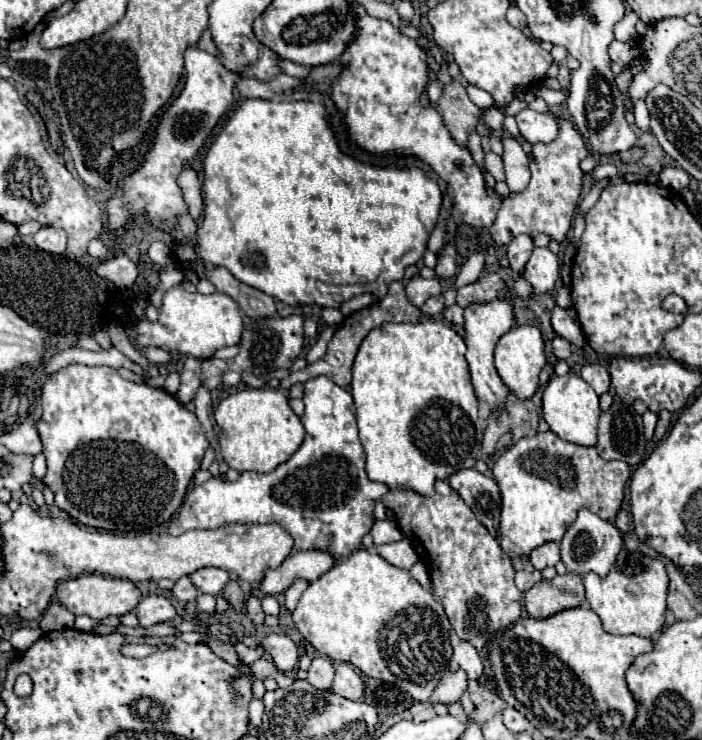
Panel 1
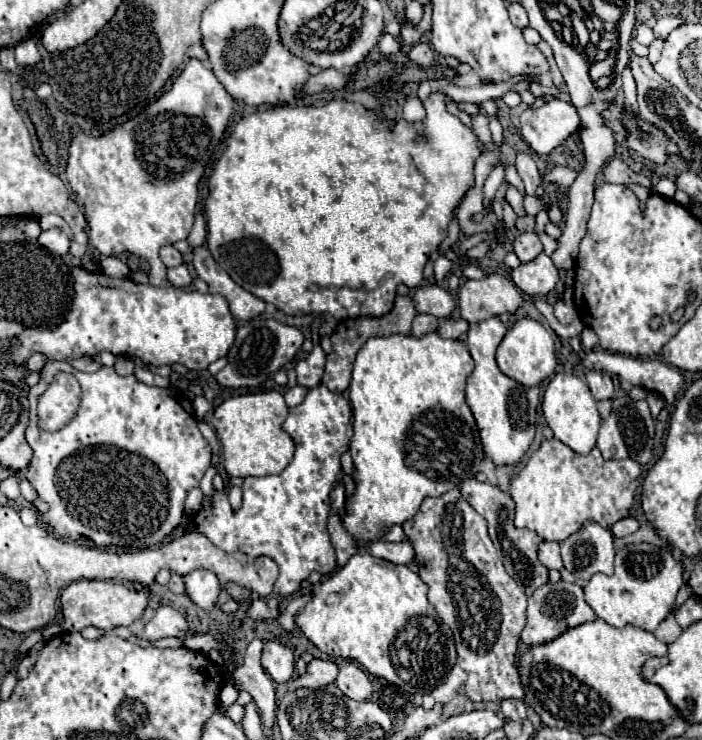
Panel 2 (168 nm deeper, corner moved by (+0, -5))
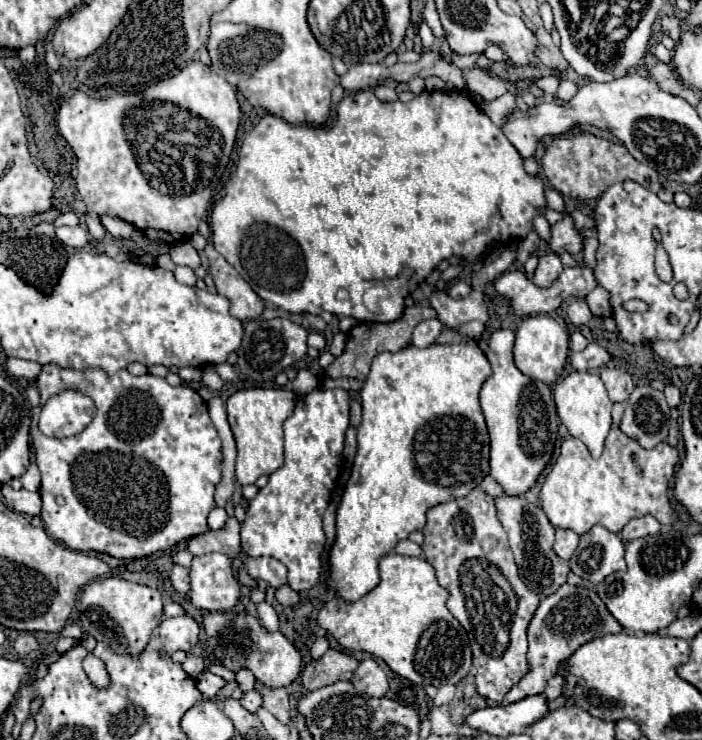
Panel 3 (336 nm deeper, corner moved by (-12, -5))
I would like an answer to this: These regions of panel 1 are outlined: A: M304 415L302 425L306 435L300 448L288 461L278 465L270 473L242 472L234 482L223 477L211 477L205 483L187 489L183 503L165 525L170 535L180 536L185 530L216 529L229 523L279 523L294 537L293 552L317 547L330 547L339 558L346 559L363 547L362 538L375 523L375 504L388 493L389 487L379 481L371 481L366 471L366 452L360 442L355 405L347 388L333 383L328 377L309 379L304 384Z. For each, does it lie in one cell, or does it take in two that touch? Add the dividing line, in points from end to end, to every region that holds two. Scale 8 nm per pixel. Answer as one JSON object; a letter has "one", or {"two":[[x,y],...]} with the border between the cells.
{"A":"one"}

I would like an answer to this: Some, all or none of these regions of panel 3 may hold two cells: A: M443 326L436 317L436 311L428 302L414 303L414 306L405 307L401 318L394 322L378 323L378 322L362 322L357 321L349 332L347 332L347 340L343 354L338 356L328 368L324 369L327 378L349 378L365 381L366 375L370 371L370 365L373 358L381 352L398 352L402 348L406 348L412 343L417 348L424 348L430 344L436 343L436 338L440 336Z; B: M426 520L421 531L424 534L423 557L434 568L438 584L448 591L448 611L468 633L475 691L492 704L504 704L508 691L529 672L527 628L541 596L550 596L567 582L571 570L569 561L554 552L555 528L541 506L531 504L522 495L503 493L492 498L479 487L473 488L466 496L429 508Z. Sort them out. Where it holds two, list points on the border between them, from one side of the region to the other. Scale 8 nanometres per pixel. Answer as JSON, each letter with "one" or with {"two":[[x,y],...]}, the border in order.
{"A":{"two":[[435,317],[422,319],[415,326],[411,333],[411,342]]},"B":{"two":[[493,498],[496,516],[505,531],[519,578],[529,589],[532,589],[540,596]]}}

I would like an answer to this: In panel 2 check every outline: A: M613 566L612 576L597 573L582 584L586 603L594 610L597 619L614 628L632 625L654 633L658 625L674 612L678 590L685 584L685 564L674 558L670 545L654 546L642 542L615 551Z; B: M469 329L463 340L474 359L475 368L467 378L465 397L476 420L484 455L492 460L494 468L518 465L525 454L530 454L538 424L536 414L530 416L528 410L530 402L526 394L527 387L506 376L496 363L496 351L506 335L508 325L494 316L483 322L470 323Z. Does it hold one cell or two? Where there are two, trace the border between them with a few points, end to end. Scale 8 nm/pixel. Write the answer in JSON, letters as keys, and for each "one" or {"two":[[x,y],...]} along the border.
{"A":"one","B":"one"}

